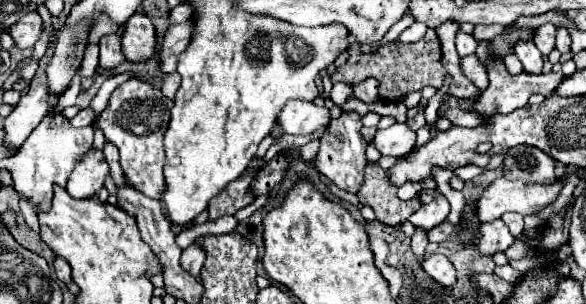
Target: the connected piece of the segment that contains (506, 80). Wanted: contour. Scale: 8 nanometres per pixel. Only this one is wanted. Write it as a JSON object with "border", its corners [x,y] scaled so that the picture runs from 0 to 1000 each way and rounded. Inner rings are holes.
{"border":[[[838,194],[834,201],[834,286],[831,306],[814,332],[814,372],[834,385],[845,372],[872,372],[882,352],[899,345],[899,326],[913,306],[937,319],[954,273],[964,260],[961,240],[923,240],[923,247],[869,247],[862,214]]]}

